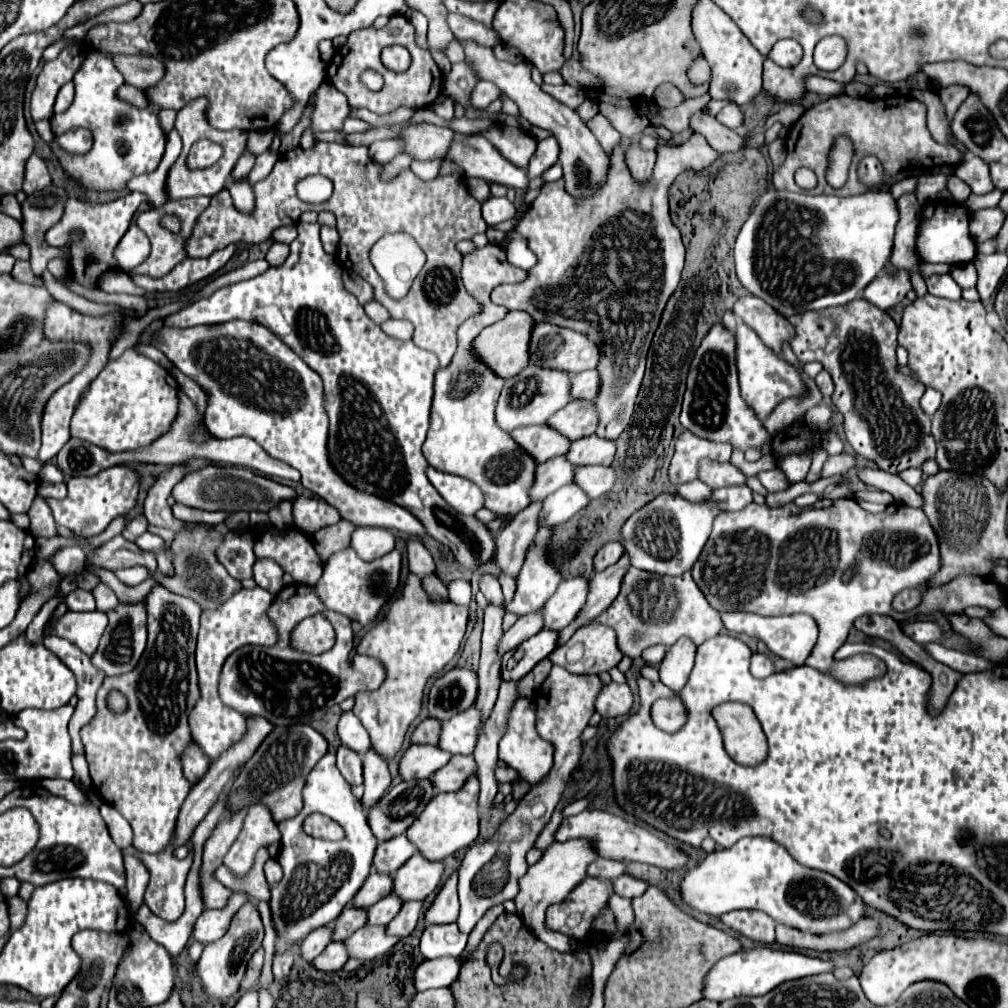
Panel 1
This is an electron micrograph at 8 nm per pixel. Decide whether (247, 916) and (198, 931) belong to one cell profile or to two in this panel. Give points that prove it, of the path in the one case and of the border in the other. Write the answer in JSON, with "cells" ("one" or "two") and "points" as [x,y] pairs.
{"cells":"two","points":[[204,945],[216,942],[219,938],[222,938],[227,933],[231,920],[239,911],[239,908],[251,900]]}

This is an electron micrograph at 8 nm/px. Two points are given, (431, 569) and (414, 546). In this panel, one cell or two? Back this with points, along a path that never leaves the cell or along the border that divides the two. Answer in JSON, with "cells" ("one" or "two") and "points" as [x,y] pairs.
{"cells":"one","points":[[425,557]]}

